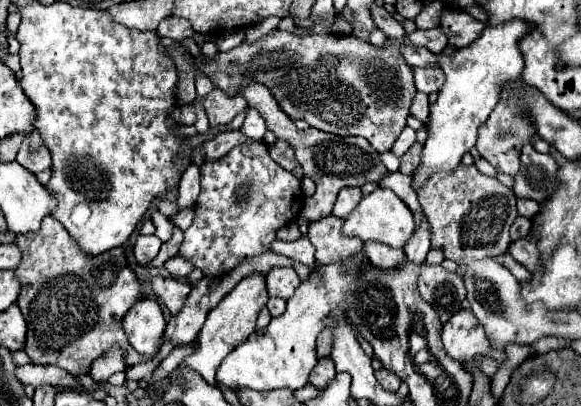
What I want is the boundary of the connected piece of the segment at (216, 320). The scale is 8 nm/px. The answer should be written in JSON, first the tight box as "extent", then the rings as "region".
{"extent":[181,273,269,385],"region":[[[251,273],[245,279],[241,279],[235,289],[231,293],[227,293],[221,303],[209,311],[207,321],[197,337],[197,349],[193,351],[191,357],[187,357],[183,361],[181,367],[189,367],[193,371],[197,371],[209,385],[215,383],[215,371],[221,365],[221,361],[225,359],[225,355],[229,351],[233,351],[233,347],[237,347],[245,337],[249,337],[255,331],[255,321],[259,311],[265,307],[269,295],[267,295],[267,283],[265,283],[265,275],[261,273]]]}

